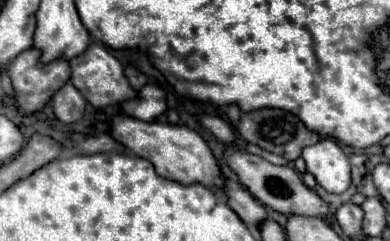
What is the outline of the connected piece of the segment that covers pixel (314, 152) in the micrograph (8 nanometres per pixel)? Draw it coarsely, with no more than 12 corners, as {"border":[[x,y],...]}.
{"border":[[332,138],[306,146],[302,158],[324,190],[350,186],[348,156]]}

